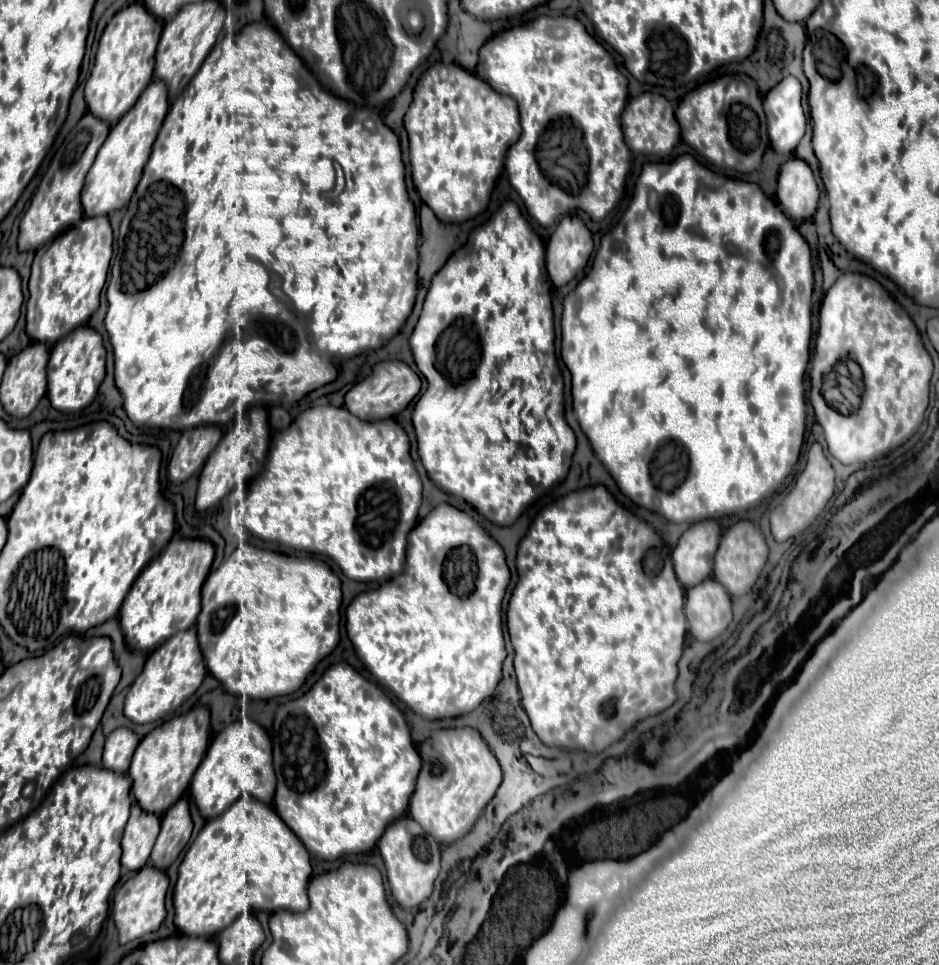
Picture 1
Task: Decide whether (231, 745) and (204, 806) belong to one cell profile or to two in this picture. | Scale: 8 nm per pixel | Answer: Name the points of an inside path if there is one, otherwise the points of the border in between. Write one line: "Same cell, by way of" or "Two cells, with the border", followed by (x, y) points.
Same cell, by way of (222, 748), (207, 768)

